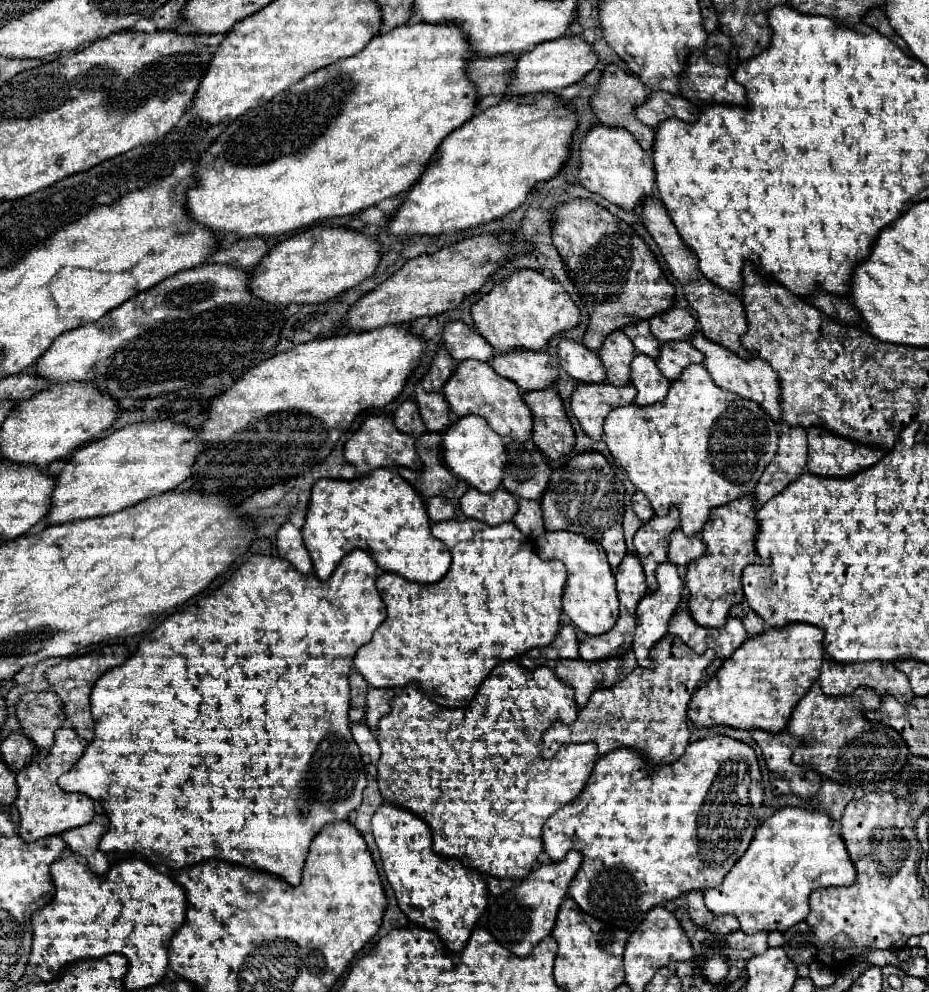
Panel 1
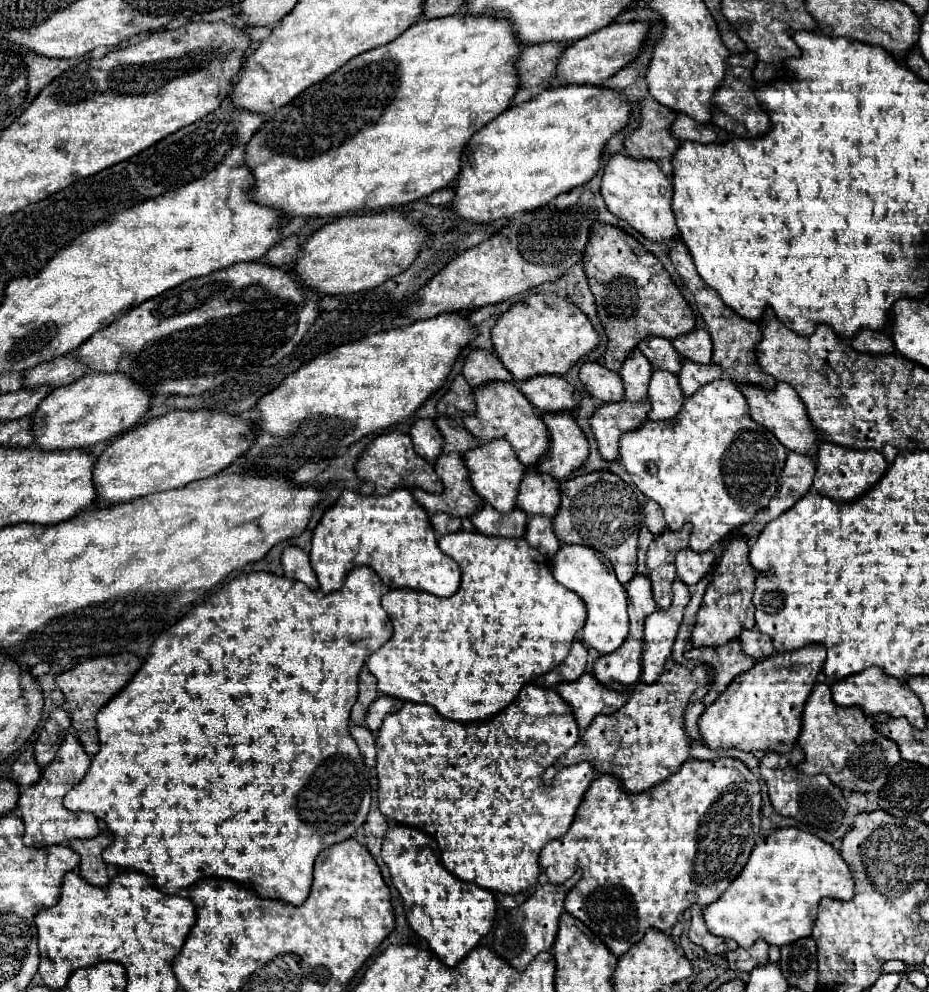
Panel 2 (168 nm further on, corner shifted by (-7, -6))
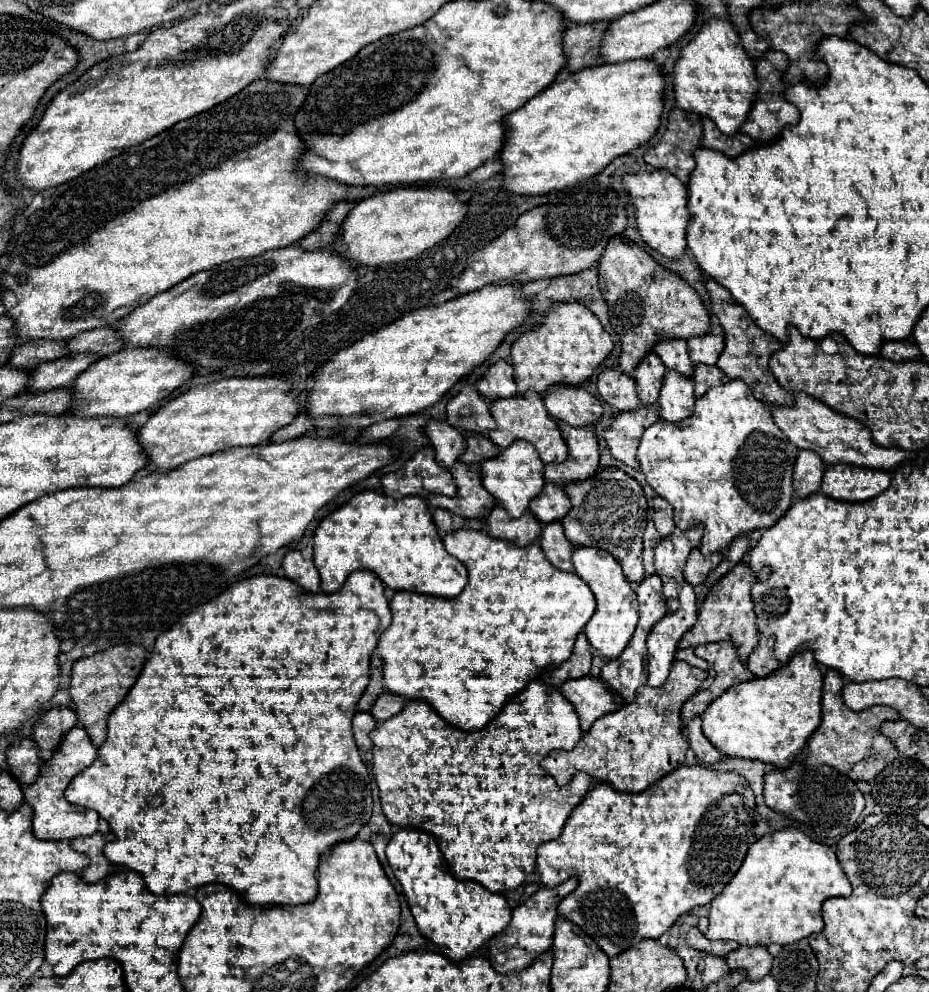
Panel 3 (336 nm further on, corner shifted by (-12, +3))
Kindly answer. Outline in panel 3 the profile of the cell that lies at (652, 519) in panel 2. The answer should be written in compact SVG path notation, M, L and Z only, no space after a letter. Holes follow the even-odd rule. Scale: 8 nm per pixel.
M658 495L652 501L652 509L654 509L654 525L656 525L658 533L662 537L666 537L668 533L672 533L676 529L676 525L674 525L674 511L666 503L666 499L662 499Z

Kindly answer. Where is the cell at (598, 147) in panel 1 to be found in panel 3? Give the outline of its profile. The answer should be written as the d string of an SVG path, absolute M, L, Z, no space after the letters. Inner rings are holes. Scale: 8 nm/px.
M650 169L640 171L636 175L624 177L624 187L632 197L636 207L636 223L642 239L654 251L658 251L666 259L680 259L686 251L686 227L690 221L688 215L688 189L680 179L672 177L670 171Z

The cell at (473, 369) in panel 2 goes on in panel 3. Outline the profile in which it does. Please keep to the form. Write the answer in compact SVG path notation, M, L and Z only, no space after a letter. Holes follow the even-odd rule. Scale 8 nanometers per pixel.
M498 361L490 365L488 373L476 383L476 391L490 401L518 395L512 365L508 365L506 361Z

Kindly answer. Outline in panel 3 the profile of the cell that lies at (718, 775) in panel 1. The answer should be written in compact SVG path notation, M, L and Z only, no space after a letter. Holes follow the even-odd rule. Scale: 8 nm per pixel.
M682 765L680 769L668 773L664 779L656 781L652 787L648 787L648 791L642 791L638 795L630 795L630 793L620 793L620 791L612 791L612 787L604 785L604 783L596 783L594 789L584 797L584 801L570 813L570 817L566 819L566 825L560 833L560 837L556 841L550 841L546 845L540 845L540 849L536 851L536 871L540 873L540 881L544 887L556 887L560 883L564 883L568 877L576 877L578 879L578 887L576 891L572 891L568 897L562 899L562 903L558 905L558 913L572 921L574 925L578 925L588 937L592 937L598 947L608 955L608 957L616 957L618 953L634 947L634 939L660 939L676 921L680 915L690 913L694 907L702 907L708 905L716 895L722 893L722 889L732 881L732 877L736 875L736 871L740 869L748 847L756 841L754 837L754 793L750 789L750 785L746 783L744 777L740 777L738 773L720 773L720 771L712 771L708 767L702 765Z

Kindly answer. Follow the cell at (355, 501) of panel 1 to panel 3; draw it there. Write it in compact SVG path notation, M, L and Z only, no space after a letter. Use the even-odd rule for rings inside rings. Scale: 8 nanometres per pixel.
M362 491L354 495L344 507L328 515L314 533L314 565L320 573L324 593L338 591L346 577L354 571L372 571L388 589L392 591L412 591L420 595L432 595L440 599L454 599L462 593L468 583L466 567L452 555L446 553L442 539L432 523L428 503L420 497L392 499L388 495L378 495L374 491Z

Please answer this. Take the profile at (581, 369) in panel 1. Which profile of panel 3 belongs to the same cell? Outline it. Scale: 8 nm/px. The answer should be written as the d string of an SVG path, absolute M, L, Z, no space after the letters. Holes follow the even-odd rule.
M604 369L598 375L598 393L600 397L616 407L618 411L634 411L640 407L638 395L636 395L636 381L622 371L616 369Z

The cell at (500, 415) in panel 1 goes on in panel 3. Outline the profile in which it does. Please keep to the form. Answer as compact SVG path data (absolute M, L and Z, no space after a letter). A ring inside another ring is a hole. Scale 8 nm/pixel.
M528 391L526 397L516 395L512 399L496 399L496 403L490 403L490 411L496 419L496 429L488 433L488 439L500 449L506 449L516 439L524 439L538 449L544 463L562 463L568 457L568 447L560 435L558 423L548 415L540 395L532 395L532 391Z

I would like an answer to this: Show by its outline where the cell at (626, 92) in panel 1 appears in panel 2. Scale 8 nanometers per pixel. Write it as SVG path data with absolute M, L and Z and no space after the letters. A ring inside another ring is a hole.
M651 96L639 102L641 118L639 128L625 136L625 150L635 158L651 158L659 168L671 176L671 158L679 148L679 140L669 134L675 112Z

